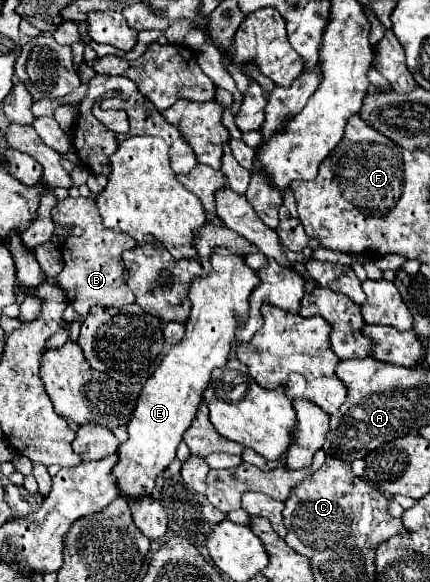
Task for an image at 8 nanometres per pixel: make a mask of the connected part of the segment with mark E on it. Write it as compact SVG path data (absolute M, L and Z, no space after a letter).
M216 247L212 251L210 265L212 265L212 271L206 277L194 279L190 285L188 299L190 299L192 307L190 307L190 317L186 321L186 335L178 345L174 345L166 353L166 357L162 359L162 363L154 371L154 375L142 387L138 405L134 409L130 423L128 423L128 441L122 443L118 449L118 463L114 465L112 475L116 479L120 495L128 503L140 499L142 495L150 495L156 487L156 477L176 459L176 449L182 441L184 431L190 427L192 419L196 417L198 403L202 401L202 393L206 391L206 387L210 383L210 373L216 367L224 367L224 363L228 361L232 343L236 339L236 329L242 327L244 325L242 321L246 321L246 317L248 317L248 297L250 297L252 289L260 283L258 273L246 265L244 255L230 253L226 247Z

